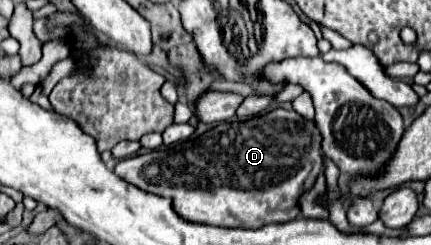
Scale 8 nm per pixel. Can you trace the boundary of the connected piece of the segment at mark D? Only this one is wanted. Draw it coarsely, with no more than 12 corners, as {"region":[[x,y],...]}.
{"region":[[274,109],[116,163],[188,221],[300,215],[314,119]]}

